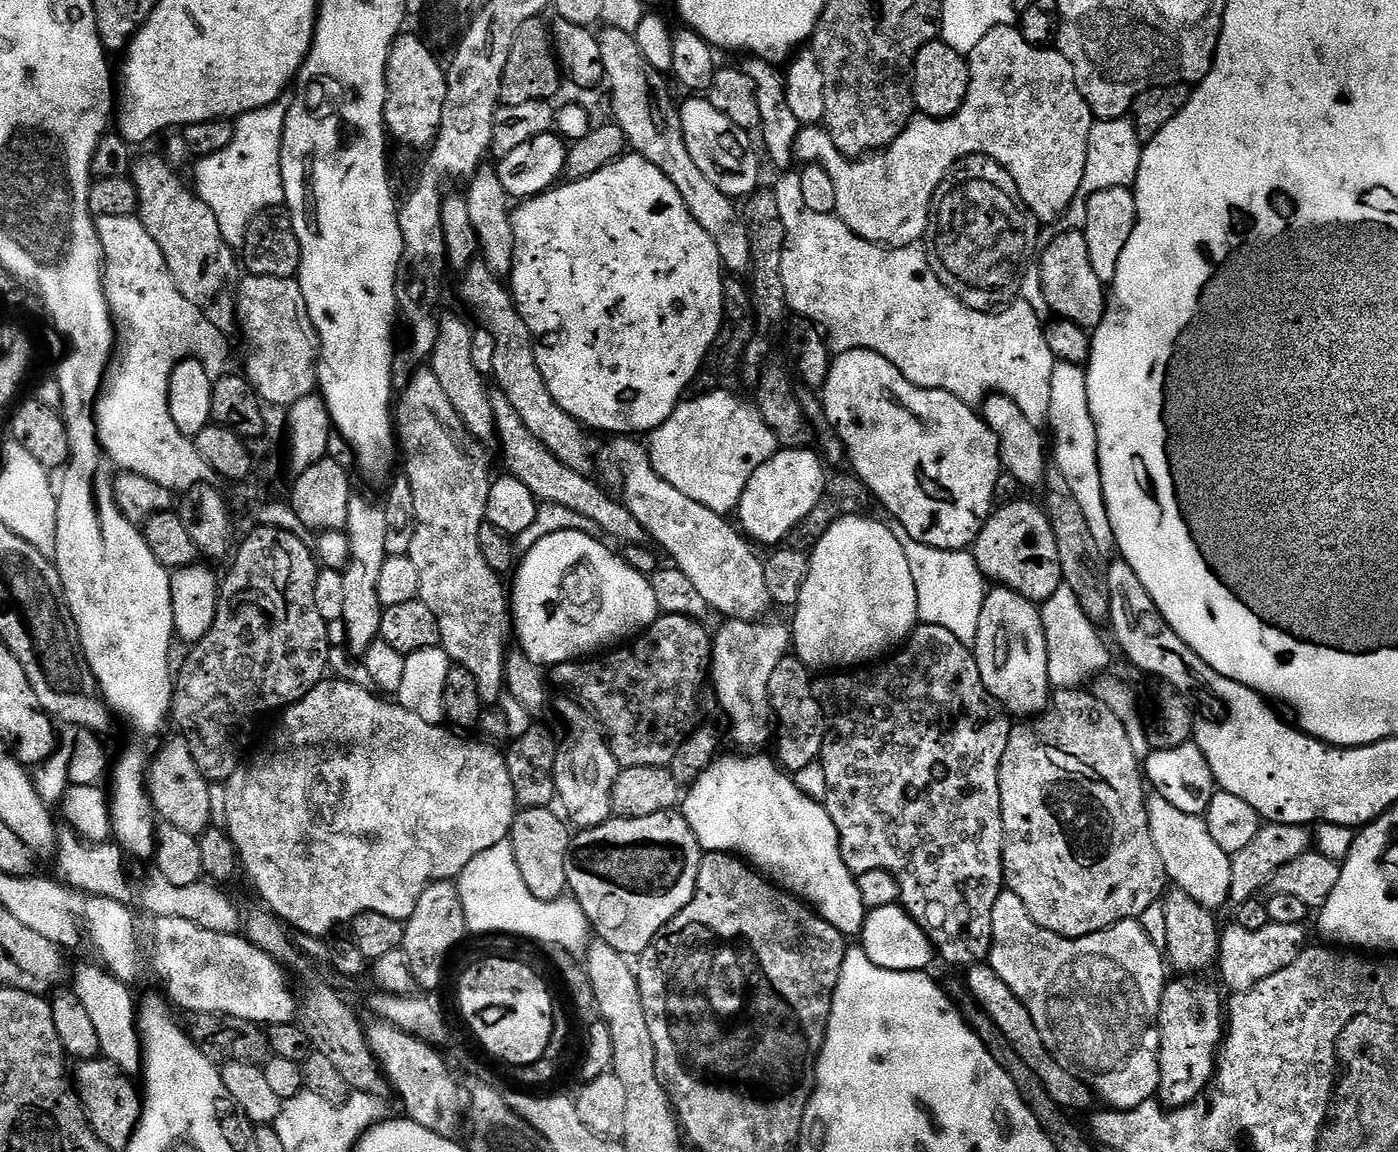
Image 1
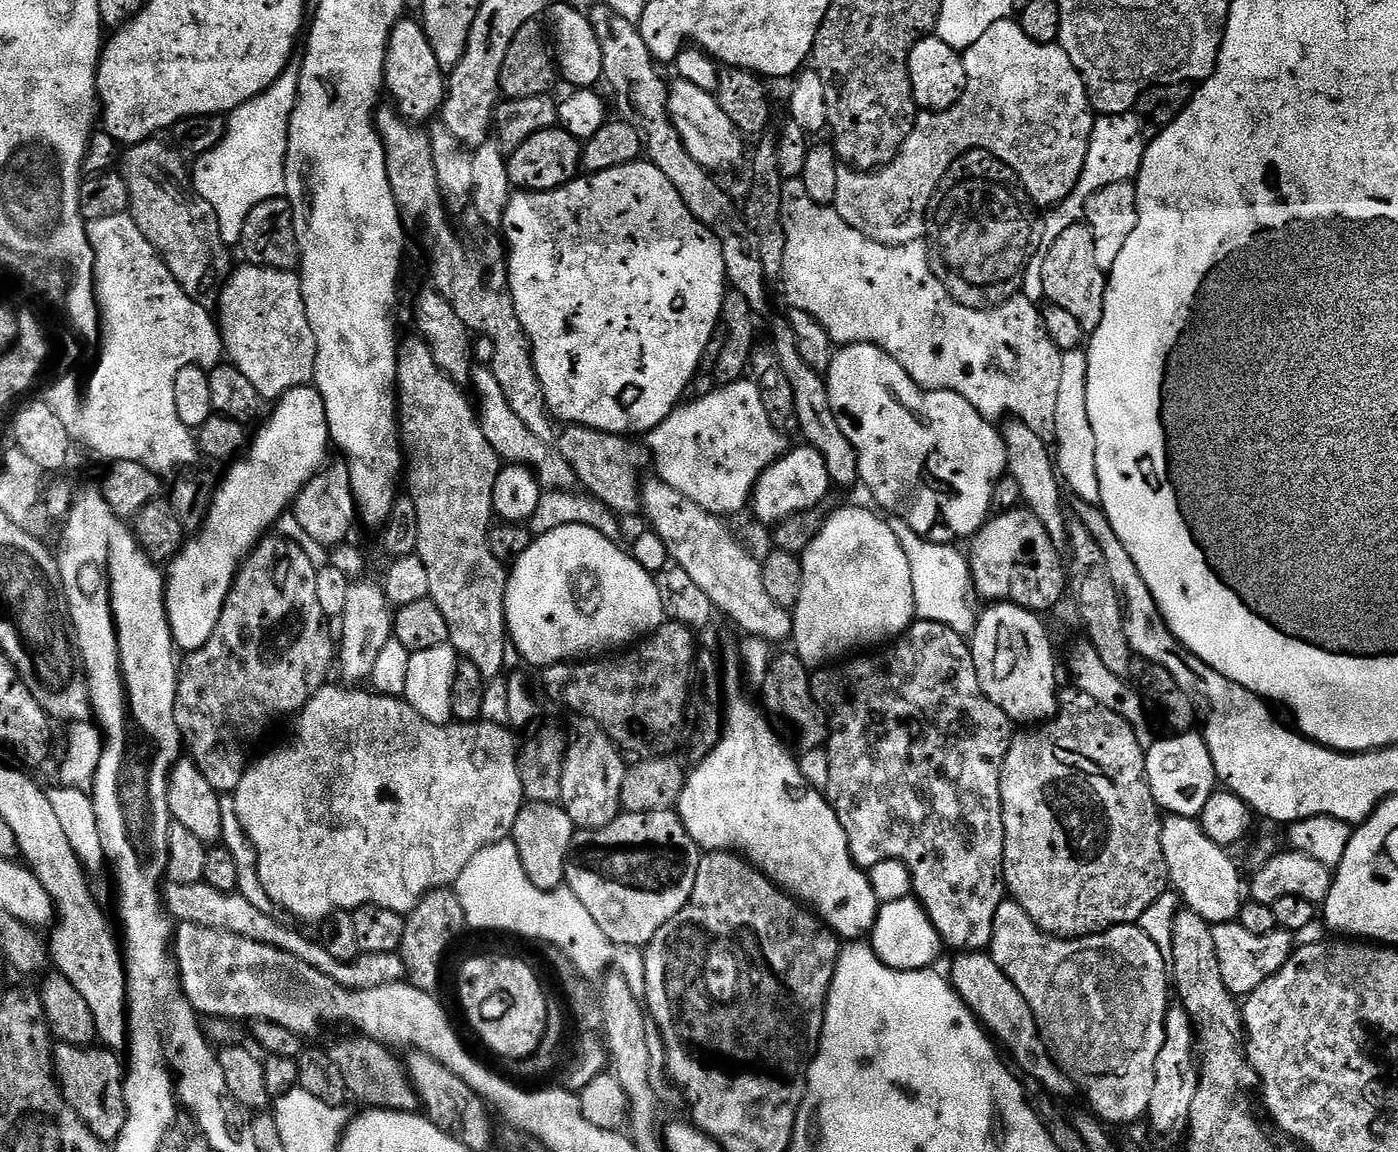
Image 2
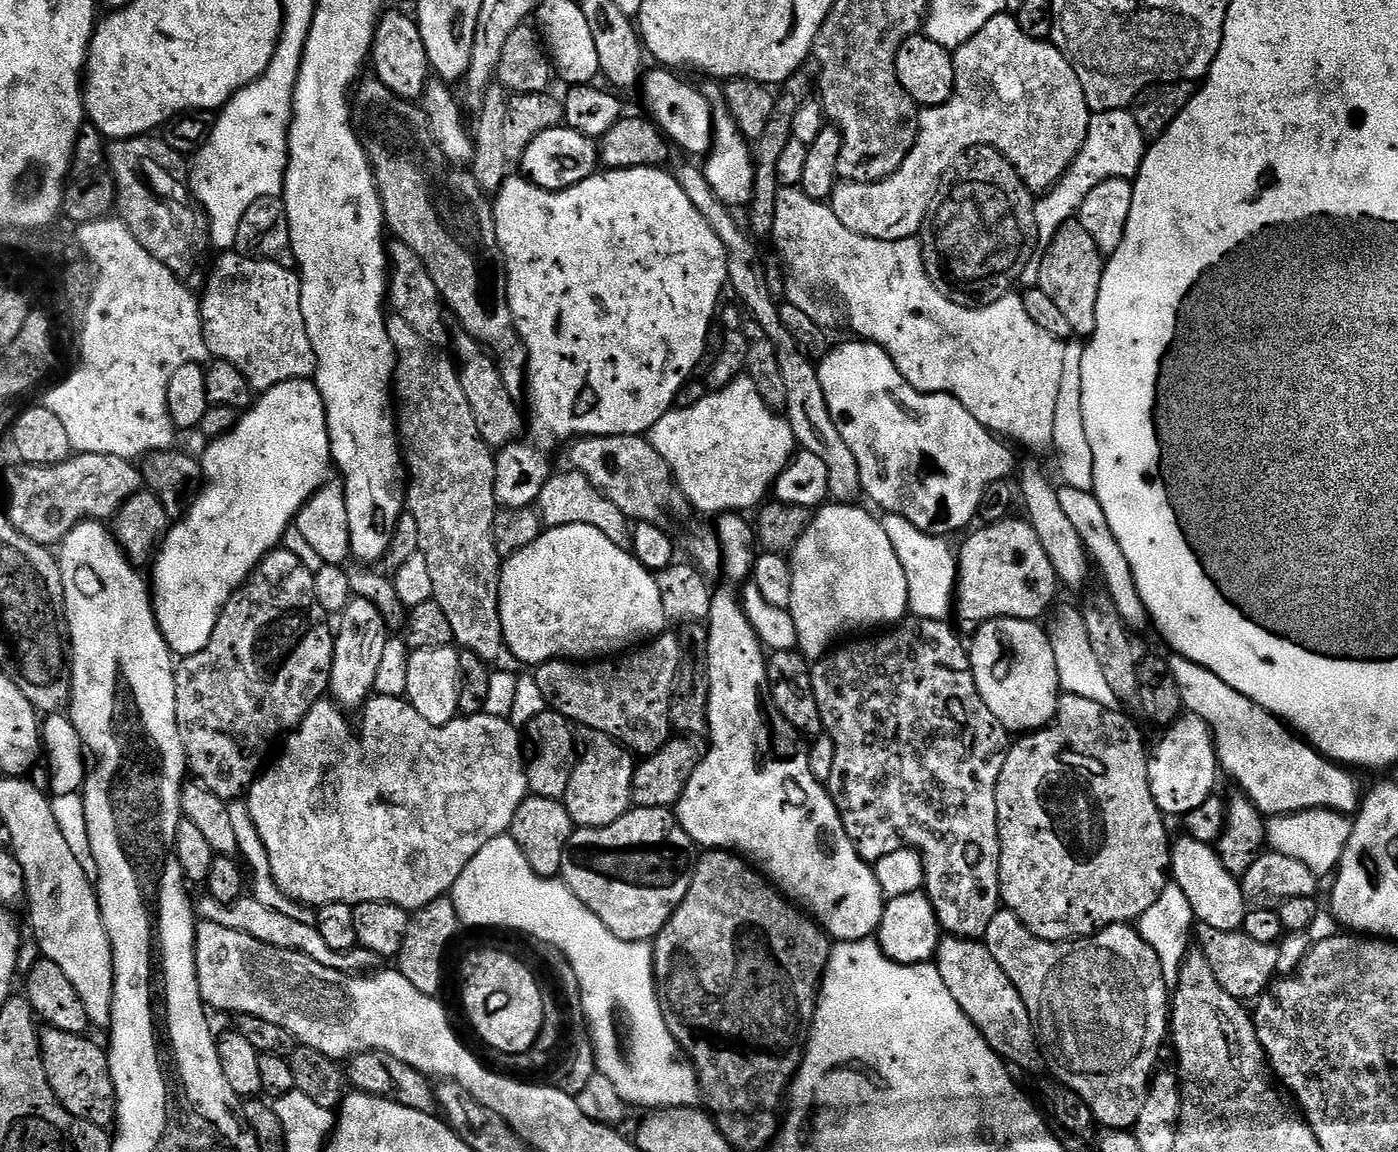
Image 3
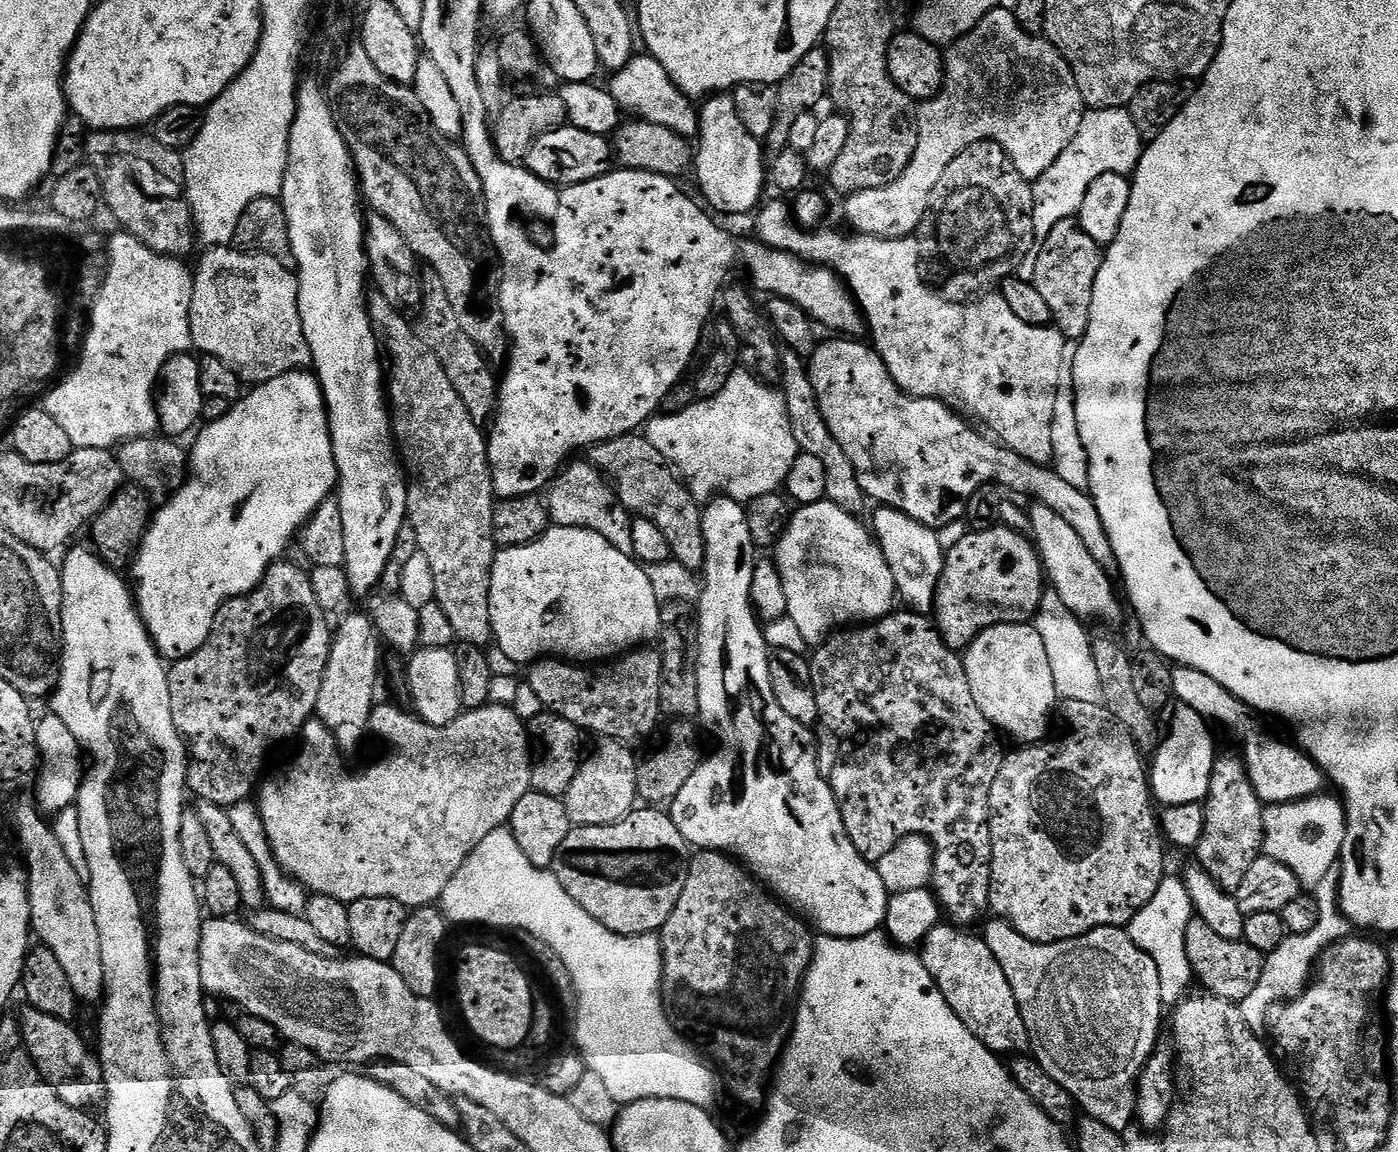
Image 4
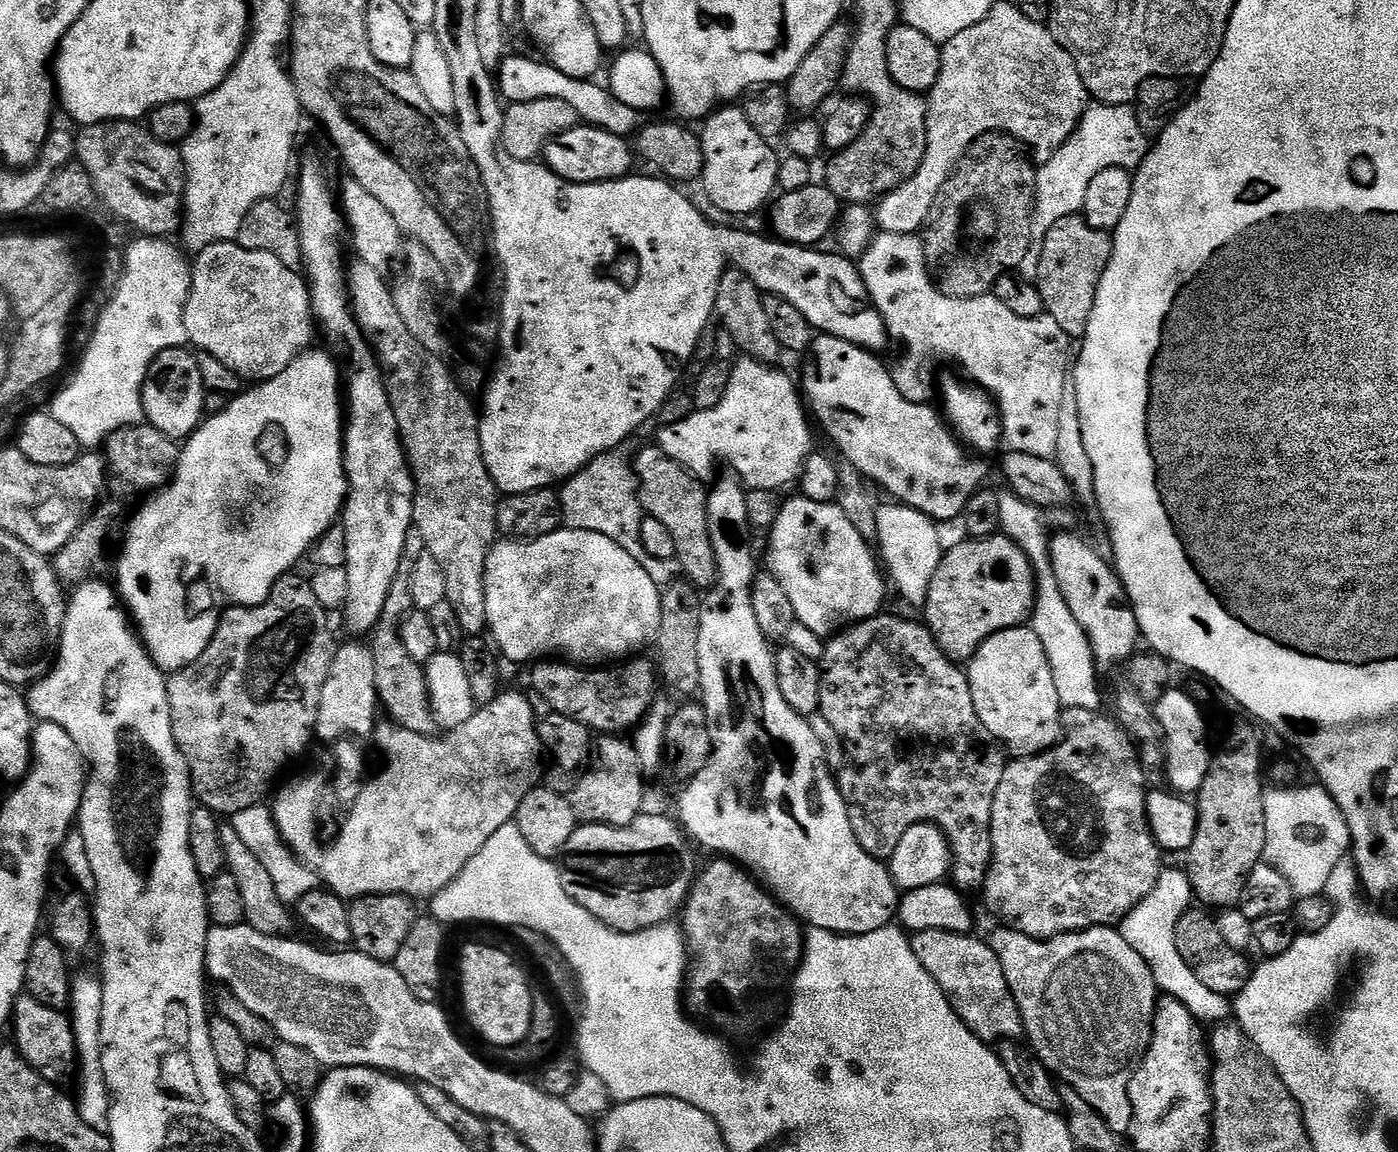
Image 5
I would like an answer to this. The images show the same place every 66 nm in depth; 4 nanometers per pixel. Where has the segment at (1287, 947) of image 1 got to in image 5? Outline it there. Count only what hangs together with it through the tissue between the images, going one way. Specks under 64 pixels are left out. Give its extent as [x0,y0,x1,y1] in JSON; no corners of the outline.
[1176,906,1250,998]

